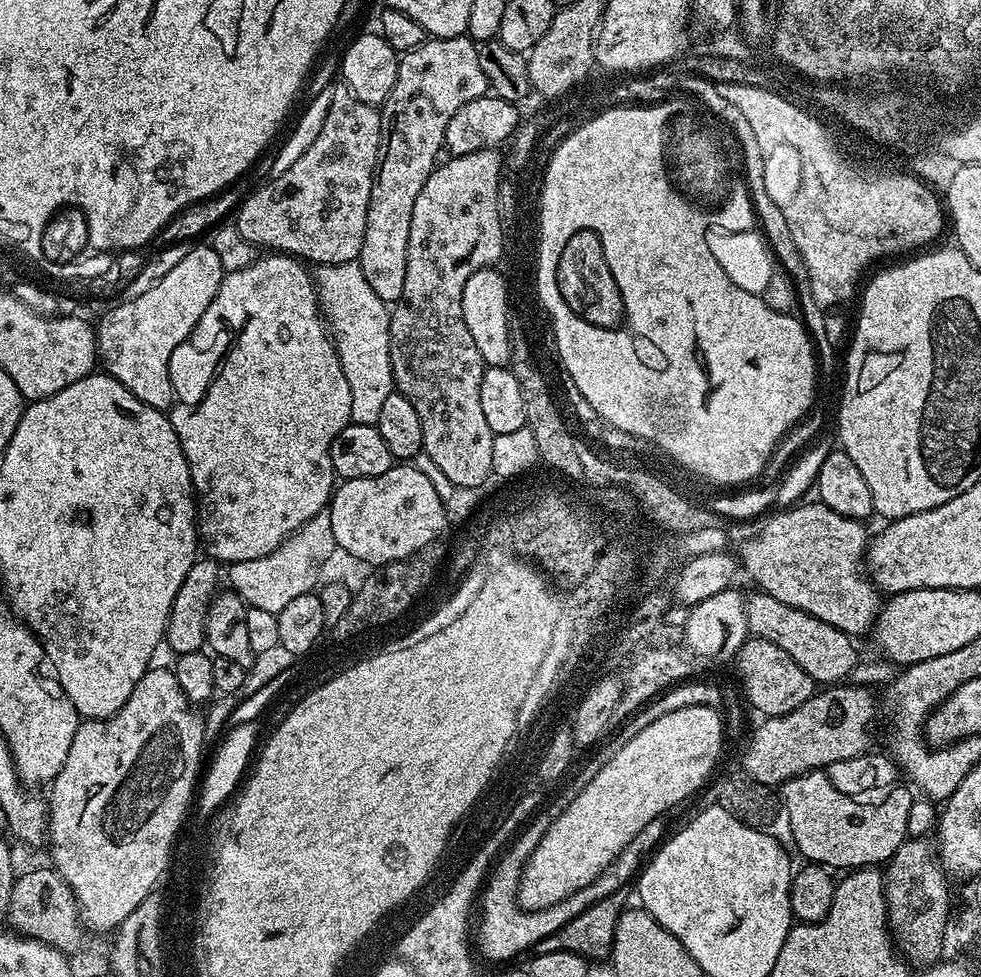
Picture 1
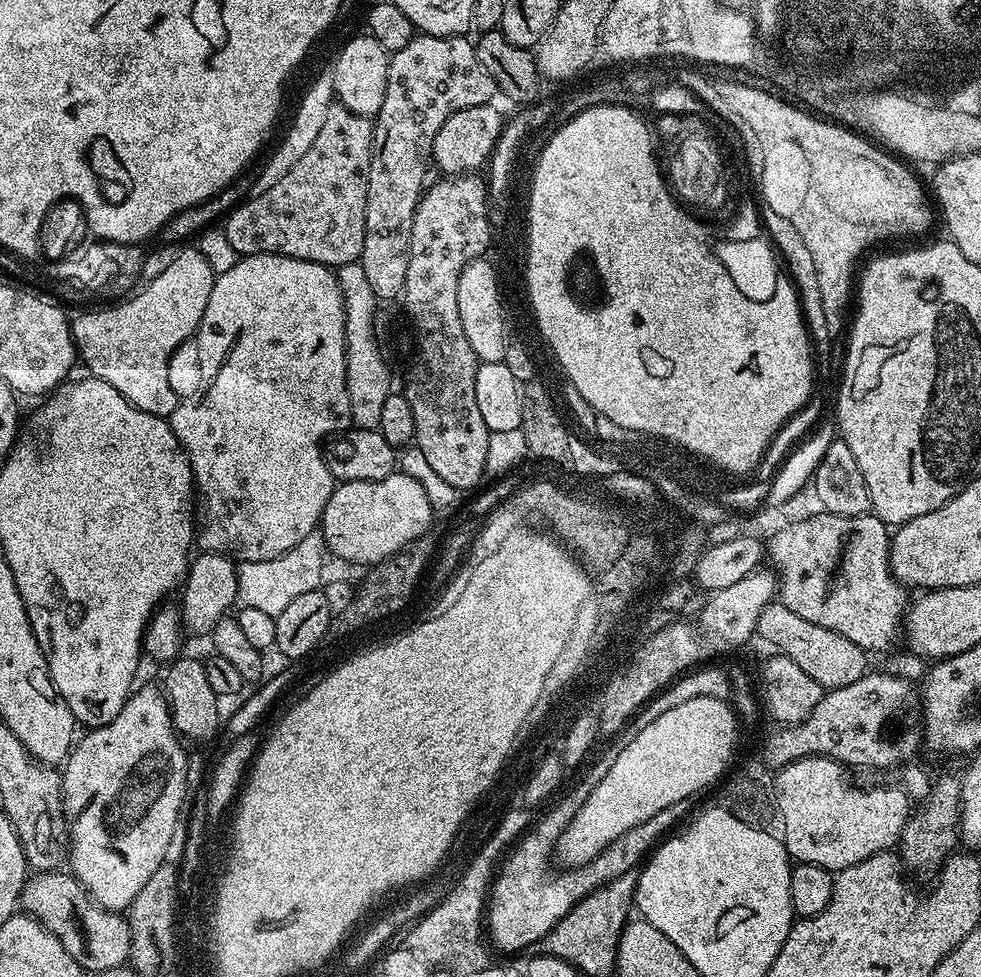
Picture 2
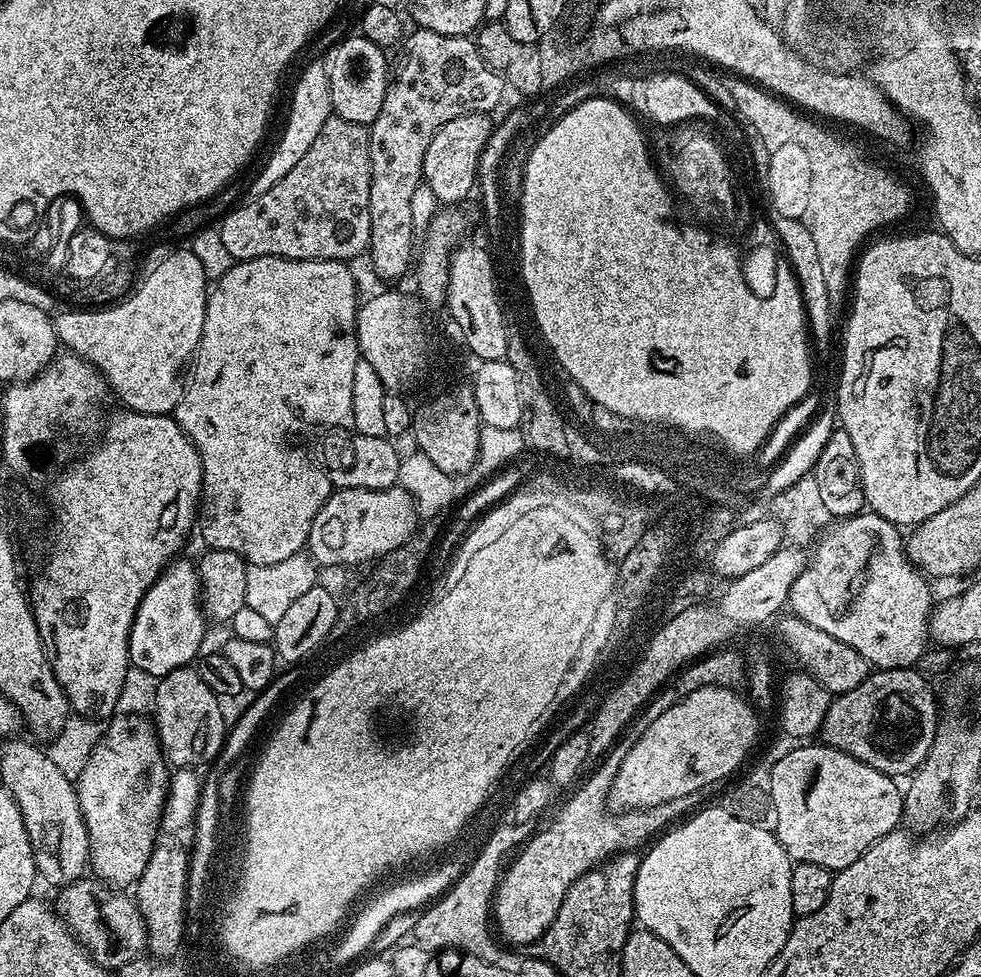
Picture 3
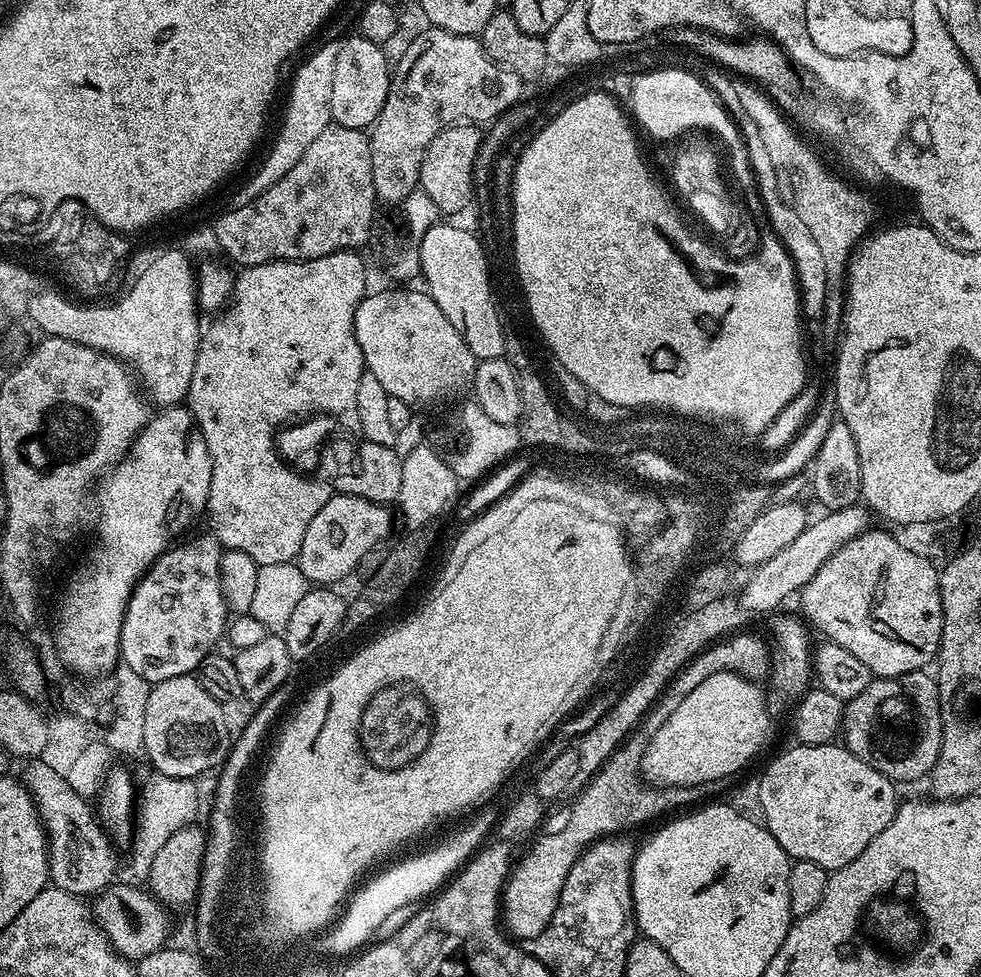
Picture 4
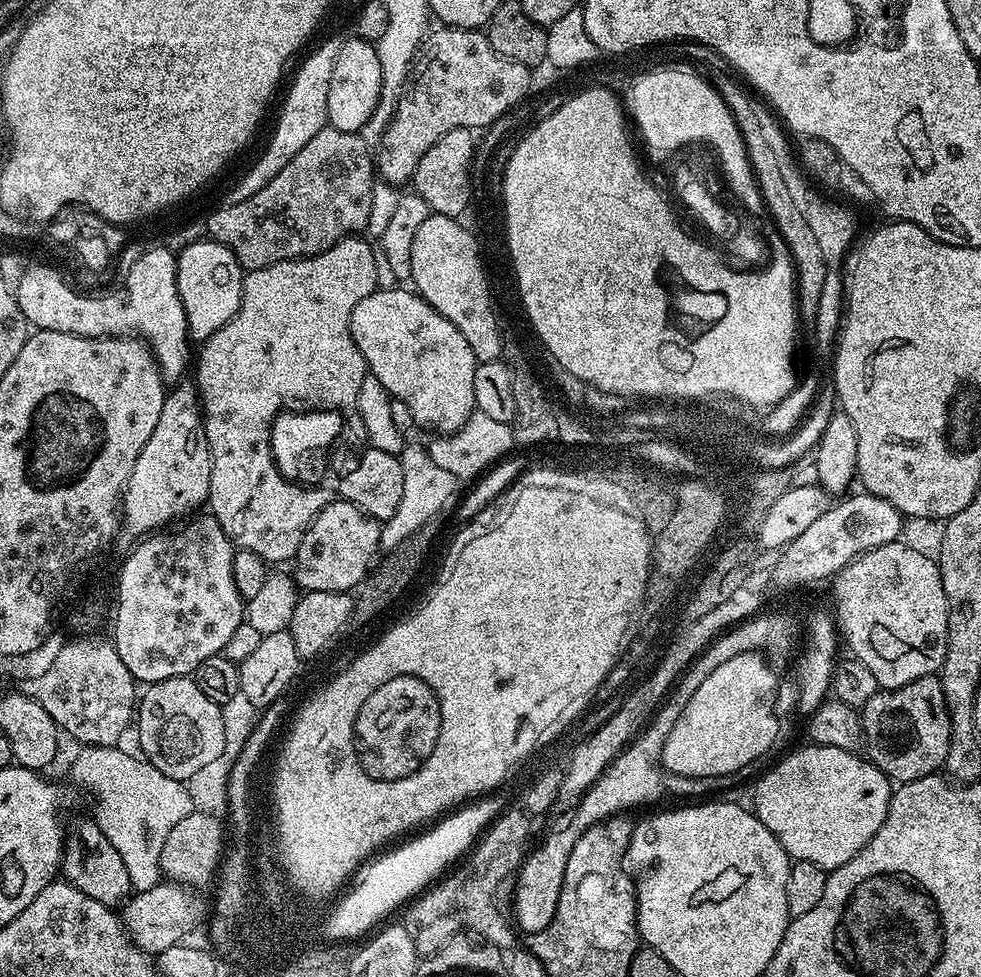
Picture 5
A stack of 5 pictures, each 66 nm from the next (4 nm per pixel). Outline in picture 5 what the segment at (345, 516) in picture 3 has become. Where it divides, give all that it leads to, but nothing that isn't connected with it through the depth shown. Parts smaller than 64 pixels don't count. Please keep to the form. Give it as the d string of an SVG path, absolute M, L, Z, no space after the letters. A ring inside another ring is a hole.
M333 499L314 518L306 530L294 557L294 579L304 592L326 592L332 588L348 587L356 576L370 568L368 556L380 552L379 534L381 521L367 516L362 509L349 500Z

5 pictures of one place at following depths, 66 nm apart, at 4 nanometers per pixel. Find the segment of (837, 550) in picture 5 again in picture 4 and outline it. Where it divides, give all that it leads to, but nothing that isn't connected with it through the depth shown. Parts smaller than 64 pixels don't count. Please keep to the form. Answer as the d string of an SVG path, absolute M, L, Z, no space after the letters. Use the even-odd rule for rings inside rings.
M854 503L848 508L838 508L825 511L824 516L820 516L811 523L786 546L786 550L778 550L774 558L756 565L751 569L752 577L744 584L744 589L740 592L740 604L748 612L762 612L761 614L775 613L783 600L788 600L797 595L801 588L818 574L822 562L830 558L830 554L836 548L841 548L848 540L853 540L857 532L869 531L868 516L870 512L867 507Z

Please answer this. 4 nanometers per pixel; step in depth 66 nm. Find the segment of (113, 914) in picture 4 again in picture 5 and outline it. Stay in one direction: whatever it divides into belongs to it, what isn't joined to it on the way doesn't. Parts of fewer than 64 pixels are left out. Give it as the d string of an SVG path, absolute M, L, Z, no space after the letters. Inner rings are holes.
M161 882L150 890L136 892L122 908L124 929L146 953L170 950L170 946L181 943L200 923L205 923L206 908L204 912L204 900L200 896L203 895L199 891L175 882Z

